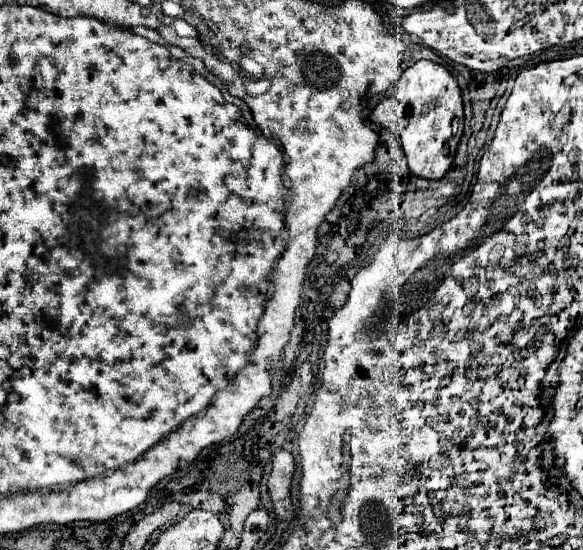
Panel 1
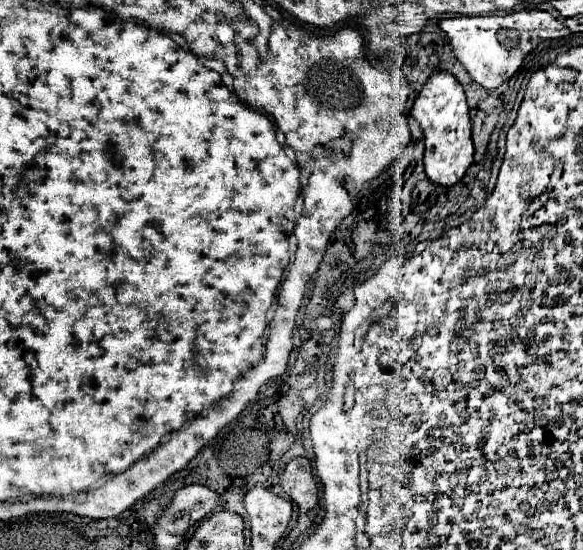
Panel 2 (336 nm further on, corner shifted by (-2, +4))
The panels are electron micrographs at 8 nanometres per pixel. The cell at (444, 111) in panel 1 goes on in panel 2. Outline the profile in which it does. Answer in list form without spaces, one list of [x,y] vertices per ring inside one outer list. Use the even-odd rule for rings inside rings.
[[[436,71],[422,85],[422,91],[414,99],[410,115],[420,123],[424,131],[424,143],[426,143],[424,167],[426,167],[428,179],[444,187],[458,183],[474,161],[472,157],[474,145],[470,137],[472,125],[470,125],[470,115],[468,115],[468,105],[466,105],[462,85],[448,71]]]

